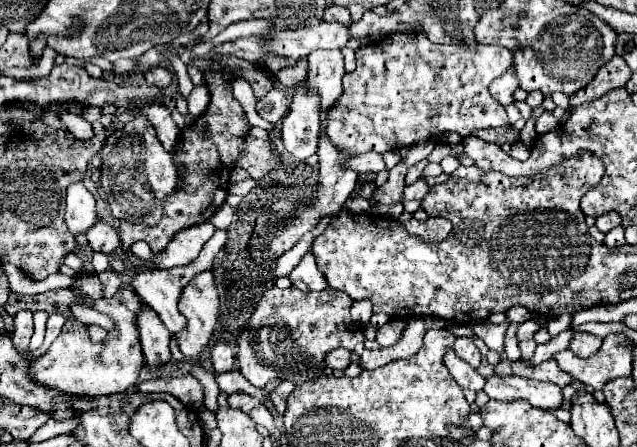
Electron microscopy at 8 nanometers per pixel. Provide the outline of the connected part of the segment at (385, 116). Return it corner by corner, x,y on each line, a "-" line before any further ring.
422,32
390,34
356,50
356,70
346,72
342,78
342,98
338,106
330,112
324,132
350,156
360,156
364,152
388,152
402,150
422,140
432,140
444,132
456,132
466,138
474,130
508,126
506,110
490,94
490,82
504,74
512,66
512,54
504,46
476,44
476,46
458,46
458,44
434,44

